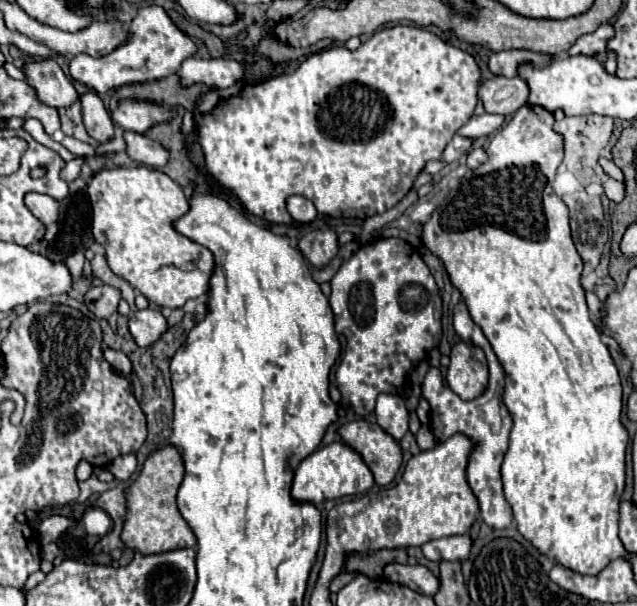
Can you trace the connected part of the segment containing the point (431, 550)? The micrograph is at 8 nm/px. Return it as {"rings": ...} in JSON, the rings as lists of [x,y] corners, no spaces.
{"rings":[[[458,535],[458,537],[444,537],[444,539],[432,539],[422,545],[422,553],[430,561],[464,561],[470,553],[470,537]]]}

